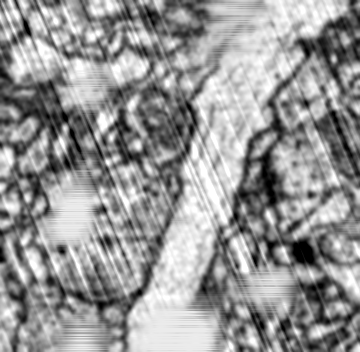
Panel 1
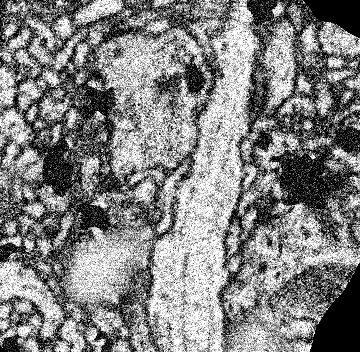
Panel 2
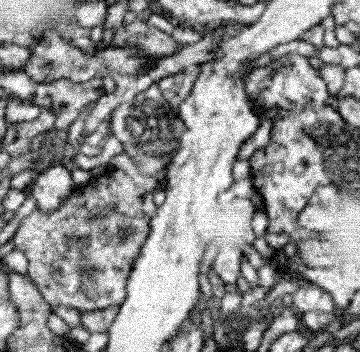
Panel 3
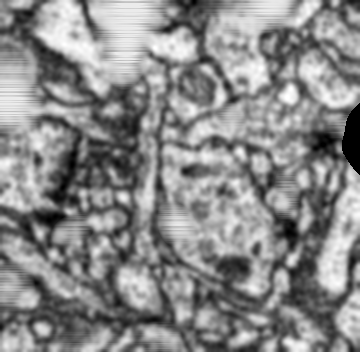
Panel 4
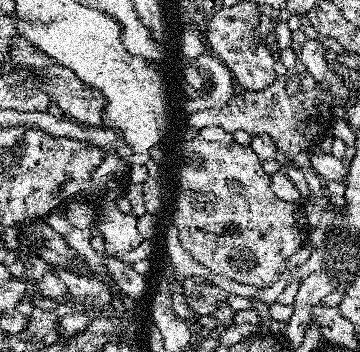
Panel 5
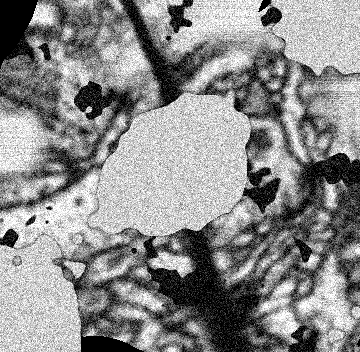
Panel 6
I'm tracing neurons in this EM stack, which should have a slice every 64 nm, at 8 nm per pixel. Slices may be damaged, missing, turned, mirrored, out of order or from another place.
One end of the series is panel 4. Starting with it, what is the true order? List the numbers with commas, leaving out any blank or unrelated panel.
4, 5, 6, 2, 1, 3

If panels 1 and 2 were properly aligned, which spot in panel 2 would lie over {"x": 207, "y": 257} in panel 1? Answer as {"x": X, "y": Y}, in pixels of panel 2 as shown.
{"x": 247, "y": 123}

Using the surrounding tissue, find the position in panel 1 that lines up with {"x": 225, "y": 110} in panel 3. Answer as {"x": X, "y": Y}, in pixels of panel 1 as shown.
{"x": 239, "y": 105}

